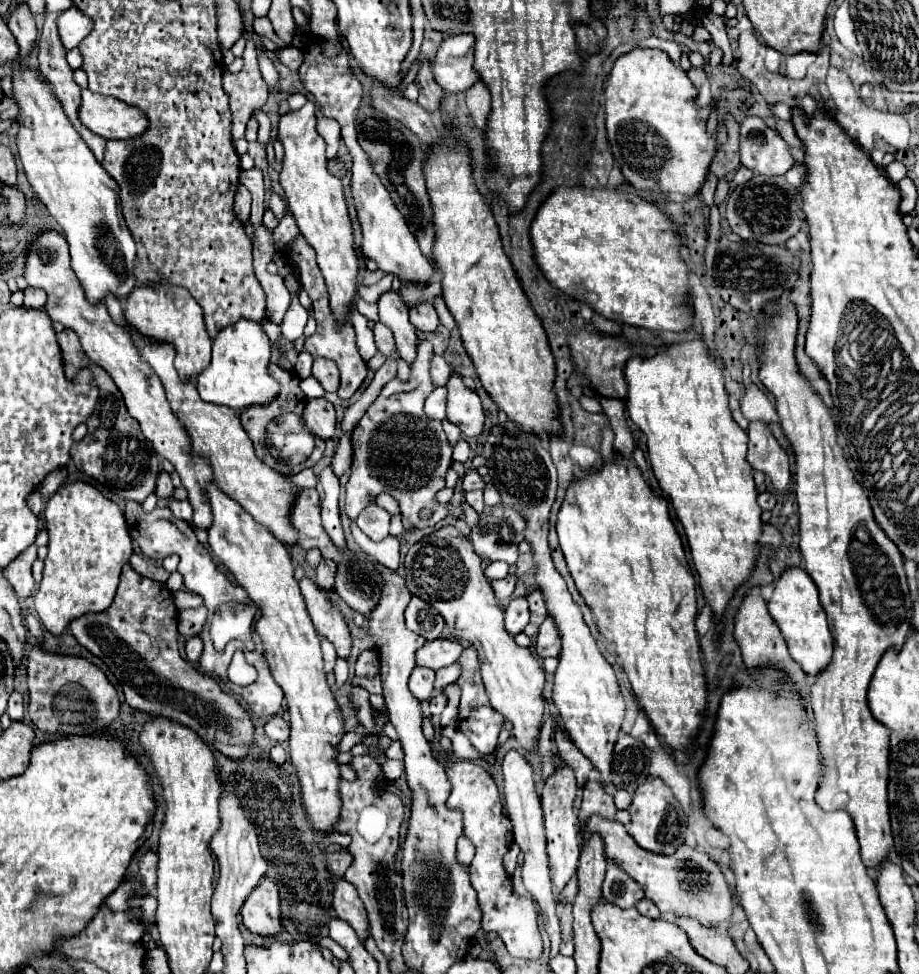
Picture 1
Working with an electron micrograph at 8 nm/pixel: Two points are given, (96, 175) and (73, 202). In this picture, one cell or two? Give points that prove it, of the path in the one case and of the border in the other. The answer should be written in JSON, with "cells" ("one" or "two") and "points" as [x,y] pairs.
{"cells":"one","points":[[81,185]]}

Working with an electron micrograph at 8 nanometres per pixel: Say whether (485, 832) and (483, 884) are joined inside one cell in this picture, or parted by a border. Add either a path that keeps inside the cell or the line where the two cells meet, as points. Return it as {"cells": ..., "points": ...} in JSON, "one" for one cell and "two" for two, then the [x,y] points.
{"cells":"one","points":[[484,857]]}

